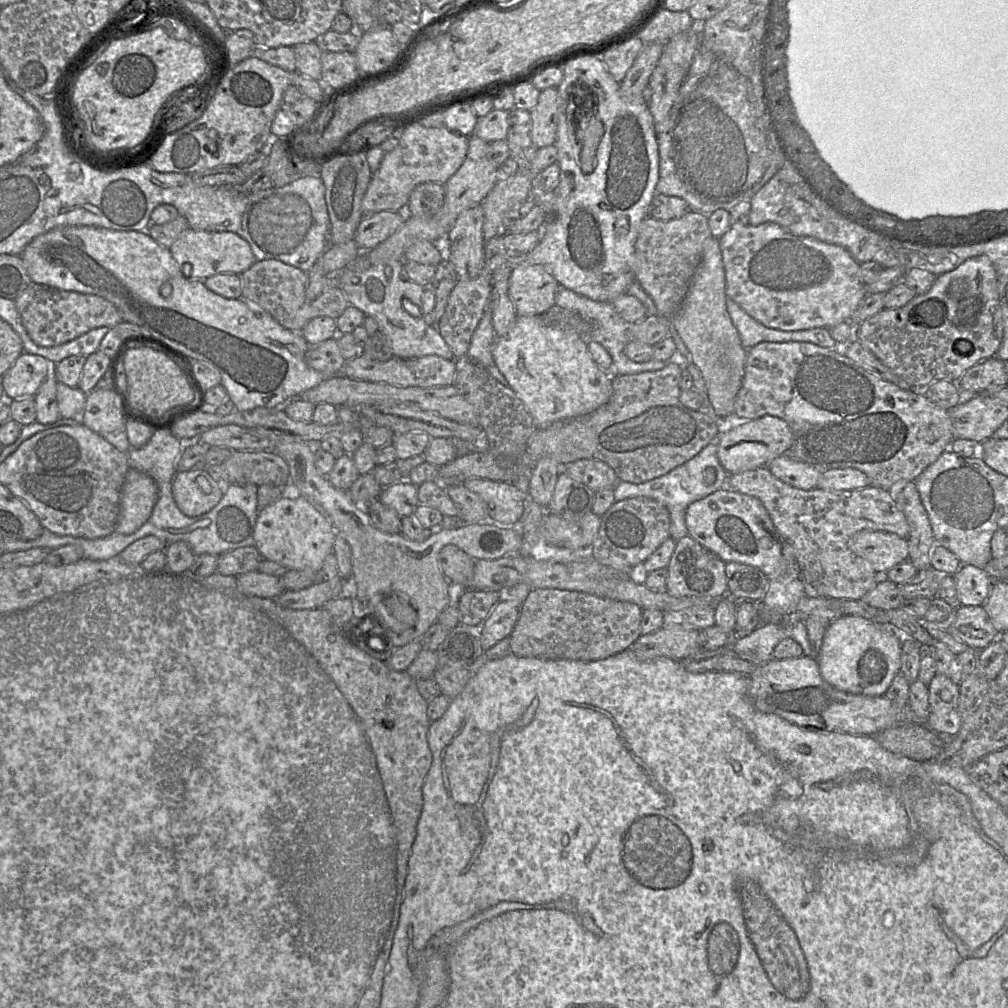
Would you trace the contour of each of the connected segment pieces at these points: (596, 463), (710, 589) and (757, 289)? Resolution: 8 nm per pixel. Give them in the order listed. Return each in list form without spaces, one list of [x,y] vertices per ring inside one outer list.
[[[581,459],[562,466],[574,480],[586,485],[594,492],[614,488],[619,482],[615,471],[605,462],[597,459]]]
[[[687,535],[676,543],[667,566],[668,576],[665,590],[674,597],[720,599],[728,592],[725,565],[723,560]]]
[[[776,223],[730,226],[719,239],[719,244],[727,297],[768,328],[799,331],[831,328],[841,322],[850,322],[853,313],[868,294],[867,287],[860,280],[860,264],[848,251],[812,237],[793,235]]]

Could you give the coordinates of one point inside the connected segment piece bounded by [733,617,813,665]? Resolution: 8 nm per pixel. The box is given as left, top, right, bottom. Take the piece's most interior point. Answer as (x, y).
(757, 647)

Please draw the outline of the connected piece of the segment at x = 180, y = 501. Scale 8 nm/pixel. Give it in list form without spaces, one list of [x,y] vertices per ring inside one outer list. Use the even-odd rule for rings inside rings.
[[[197,467],[176,473],[172,494],[183,514],[198,517],[211,511],[221,501],[224,487],[203,467]]]

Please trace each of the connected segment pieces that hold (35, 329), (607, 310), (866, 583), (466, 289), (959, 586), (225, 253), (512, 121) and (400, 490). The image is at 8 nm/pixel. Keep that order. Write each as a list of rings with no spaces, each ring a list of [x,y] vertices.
[[[33,282],[14,301],[29,337],[35,344],[43,347],[58,346],[91,329],[103,326],[113,328],[123,321],[116,306],[103,297],[65,291]]]
[[[559,287],[555,297],[554,308],[566,309],[569,312],[577,312],[595,324],[595,329],[592,332],[591,341],[600,343],[611,355],[613,360],[613,369],[611,371],[612,375],[630,375],[646,371],[656,371],[662,369],[668,362],[651,359],[646,362],[637,363],[630,360],[626,356],[625,348],[630,341],[630,324],[623,320],[623,318],[617,313],[614,306],[610,302],[594,301],[578,293],[575,293],[572,290]]]
[[[760,467],[739,474],[729,475],[726,486],[734,491],[759,499],[767,510],[773,525],[794,554],[794,563],[809,596],[826,596],[833,599],[860,600],[875,588],[880,576],[871,564],[856,555],[849,547],[852,536],[861,530],[886,531],[902,538],[909,536],[908,521],[889,490],[868,486],[852,491],[828,491],[819,488],[801,490],[777,479],[767,467]]]
[[[489,262],[486,268],[473,280],[457,280],[452,289],[445,311],[436,324],[436,328],[451,349],[455,358],[467,355],[472,335],[477,328],[487,306],[491,302],[492,281],[489,273]]]
[[[962,565],[954,574],[954,580],[961,606],[983,605],[994,583],[984,568],[973,565]]]
[[[188,228],[176,239],[169,250],[185,277],[203,281],[221,273],[240,275],[257,261],[249,243],[238,234],[229,231],[202,231]]]
[[[512,109],[508,114],[507,143],[512,158],[518,165],[518,170],[528,170],[537,153],[537,148],[530,135],[530,112]]]
[[[406,479],[383,488],[378,499],[394,509],[401,518],[412,515],[419,504],[417,486]]]

